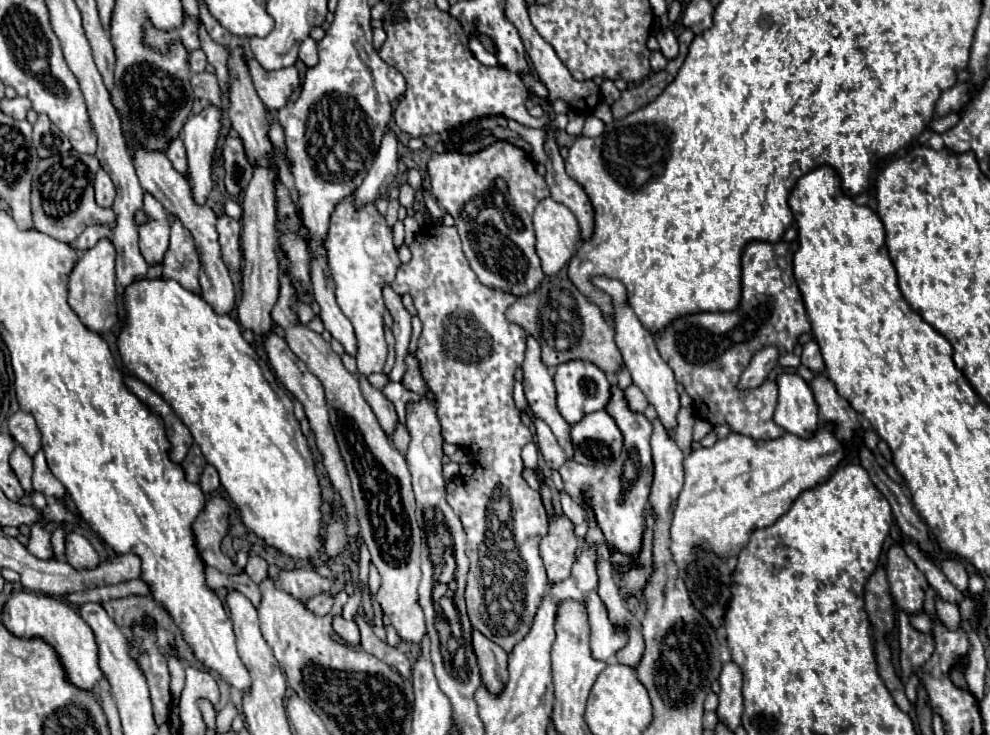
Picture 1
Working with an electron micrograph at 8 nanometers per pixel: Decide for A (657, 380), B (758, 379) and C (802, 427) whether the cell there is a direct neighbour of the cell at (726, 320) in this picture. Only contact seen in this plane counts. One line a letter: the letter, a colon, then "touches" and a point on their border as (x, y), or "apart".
A: touches (664, 359)
B: touches (747, 366)
C: touches (775, 408)

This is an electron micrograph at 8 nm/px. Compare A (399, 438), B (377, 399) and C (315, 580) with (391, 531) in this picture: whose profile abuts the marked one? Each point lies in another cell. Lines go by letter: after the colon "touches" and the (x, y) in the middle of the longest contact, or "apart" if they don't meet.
A: touches (395, 447)
B: touches (370, 407)
C: apart

